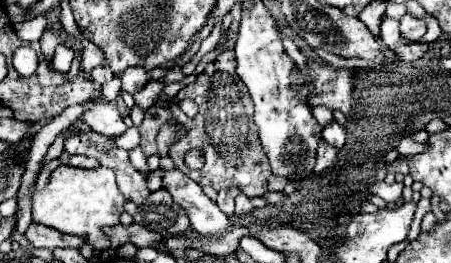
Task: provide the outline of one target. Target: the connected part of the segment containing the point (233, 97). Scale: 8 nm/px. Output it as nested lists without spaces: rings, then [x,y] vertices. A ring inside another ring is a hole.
[[[233,49],[221,51],[215,61],[207,63],[205,71],[197,77],[197,81],[185,87],[185,97],[193,99],[199,107],[199,111],[193,119],[187,117],[179,109],[179,105],[177,105],[179,99],[175,99],[169,109],[153,105],[145,111],[145,119],[143,119],[141,129],[139,129],[139,133],[141,133],[139,147],[143,149],[143,153],[147,157],[157,153],[155,139],[165,123],[169,123],[169,121],[181,123],[187,133],[177,143],[173,143],[169,149],[169,157],[175,161],[175,167],[179,171],[183,171],[187,177],[193,177],[201,187],[211,185],[213,189],[219,191],[219,189],[235,185],[243,193],[247,193],[249,197],[265,195],[269,191],[267,179],[271,177],[271,167],[269,167],[269,159],[265,155],[265,149],[261,147],[261,139],[257,135],[257,125],[253,123],[253,101],[249,99],[247,87],[235,71]],[[193,147],[197,147],[205,157],[205,165],[199,171],[193,171],[185,165],[185,155]]]

